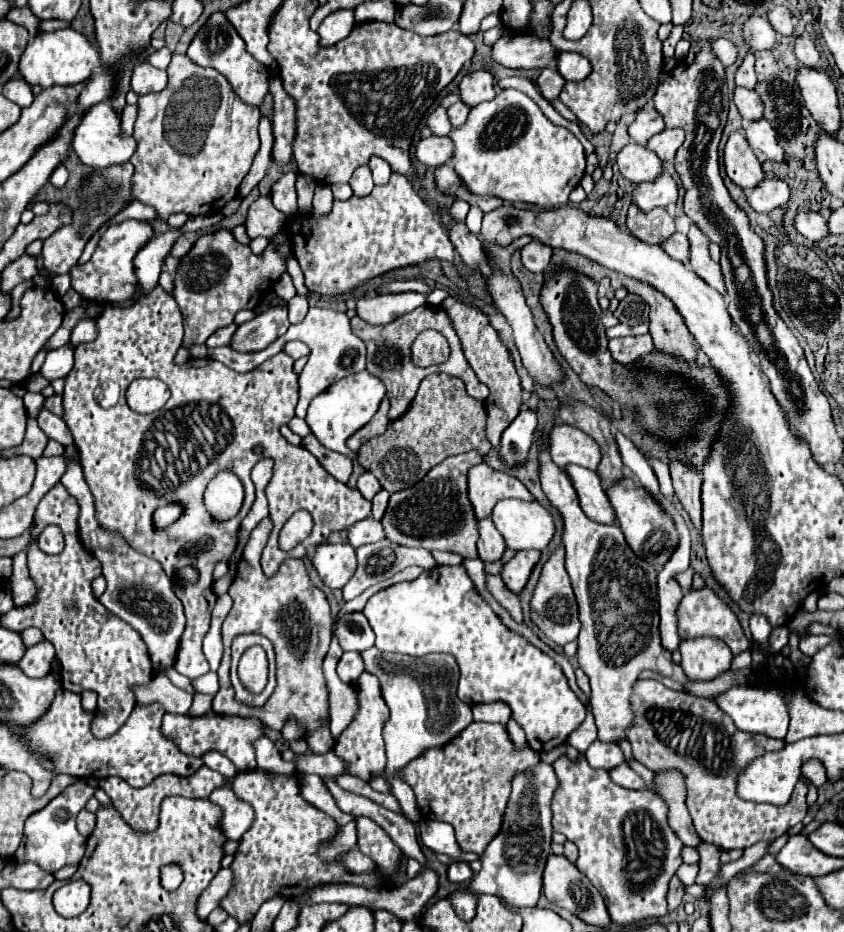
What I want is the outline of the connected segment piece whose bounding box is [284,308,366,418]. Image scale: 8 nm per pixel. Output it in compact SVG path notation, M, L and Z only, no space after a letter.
M310 308L308 316L300 324L292 324L284 334L284 338L288 338L288 342L300 340L308 344L312 350L302 374L298 376L298 384L300 384L300 400L296 406L298 418L306 418L306 408L310 400L320 392L324 392L330 384L366 368L366 346L356 334L352 334L350 318L342 312L334 312L328 308Z

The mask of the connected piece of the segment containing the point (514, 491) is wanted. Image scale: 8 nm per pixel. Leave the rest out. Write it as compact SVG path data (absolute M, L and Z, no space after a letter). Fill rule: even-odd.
M478 464L468 474L468 488L470 488L470 502L478 518L488 518L496 502L504 498L520 498L520 500L534 500L528 488L512 474L500 472L490 468L488 464Z

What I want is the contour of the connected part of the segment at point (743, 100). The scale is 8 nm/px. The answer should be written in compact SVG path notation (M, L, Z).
M736 88L734 92L734 104L738 106L738 112L748 122L758 122L764 116L764 104L760 96L754 90L742 90Z

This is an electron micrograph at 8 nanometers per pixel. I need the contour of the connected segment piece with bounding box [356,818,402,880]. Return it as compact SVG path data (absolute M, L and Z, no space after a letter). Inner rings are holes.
M358 818L356 824L358 824L356 826L358 850L376 862L376 866L380 868L382 880L386 880L386 874L394 874L394 870L398 870L398 856L402 852L390 840L390 836L370 818Z

